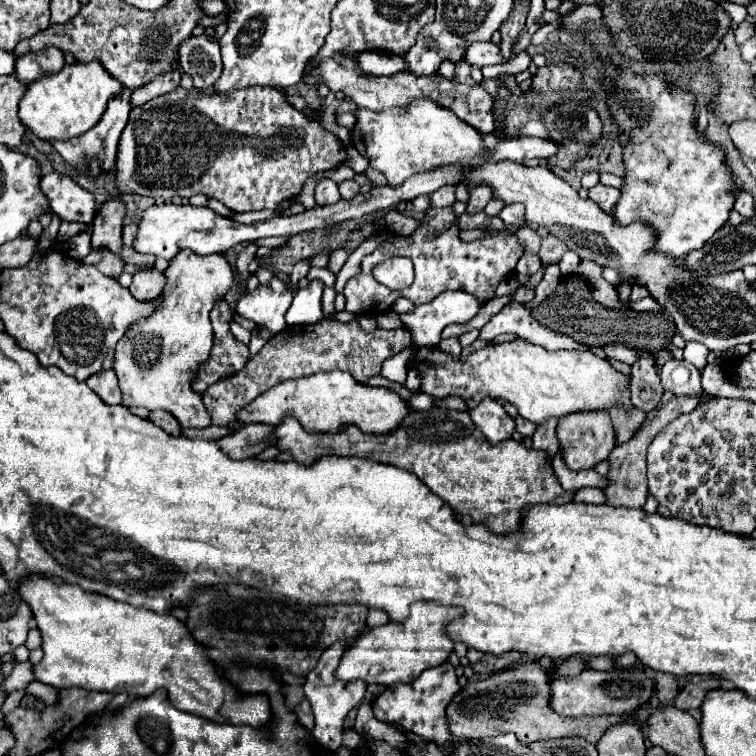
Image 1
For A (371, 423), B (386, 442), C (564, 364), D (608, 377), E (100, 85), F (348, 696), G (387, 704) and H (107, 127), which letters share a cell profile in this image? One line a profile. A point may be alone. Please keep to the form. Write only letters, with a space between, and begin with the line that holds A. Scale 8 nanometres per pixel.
A
B
C D
E
F
G
H

